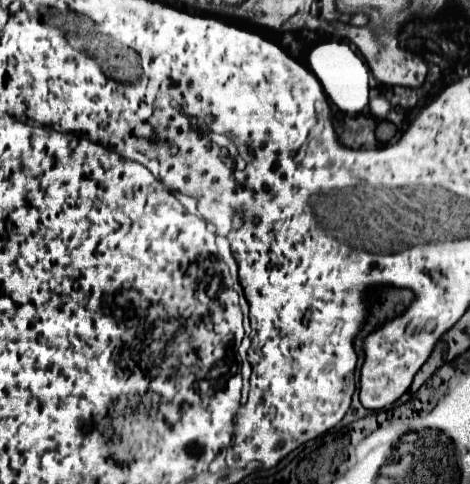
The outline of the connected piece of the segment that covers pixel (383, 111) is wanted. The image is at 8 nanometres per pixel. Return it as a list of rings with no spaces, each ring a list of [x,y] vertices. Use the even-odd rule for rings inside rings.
[[[372,97],[370,103],[368,103],[368,109],[370,109],[370,113],[374,117],[384,119],[388,115],[388,111],[390,111],[390,103],[388,103],[386,97]]]

